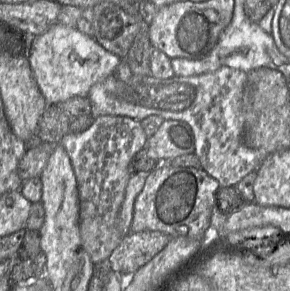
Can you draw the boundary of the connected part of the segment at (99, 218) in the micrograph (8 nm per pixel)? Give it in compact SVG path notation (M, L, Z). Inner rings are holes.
M102 115L96 117L91 126L81 133L66 134L59 142L66 150L76 177L79 198L79 232L84 250L96 265L107 261L120 244L122 235L117 229L117 216L125 198L125 190L132 175L131 161L147 143L147 136L141 123L126 116Z

